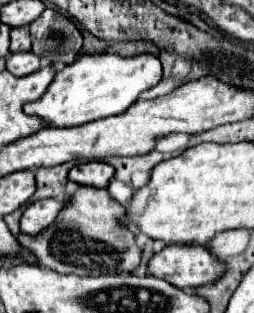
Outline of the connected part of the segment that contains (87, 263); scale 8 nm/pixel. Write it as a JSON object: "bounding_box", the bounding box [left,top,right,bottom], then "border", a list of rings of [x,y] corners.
{"bounding_box":[18,187,140,275],"border":[[[84,187],[66,197],[64,211],[56,217],[56,223],[40,231],[40,235],[20,235],[18,241],[22,247],[32,251],[38,257],[40,267],[54,269],[62,275],[112,275],[122,271],[134,271],[140,265],[140,247],[134,243],[134,233],[120,225],[124,207],[116,203],[106,189]]]}

